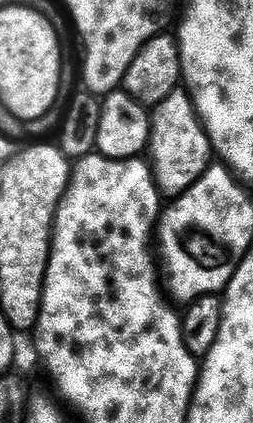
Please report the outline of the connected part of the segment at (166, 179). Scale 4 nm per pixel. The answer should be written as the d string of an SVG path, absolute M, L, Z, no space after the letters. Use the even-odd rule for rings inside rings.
M186 89L169 92L169 96L165 96L165 100L154 107L151 115L149 160L159 160L153 167L155 181L159 183L160 191L167 193L168 190L171 196L178 196L189 189L212 165L213 151L207 129L199 121L199 113Z

